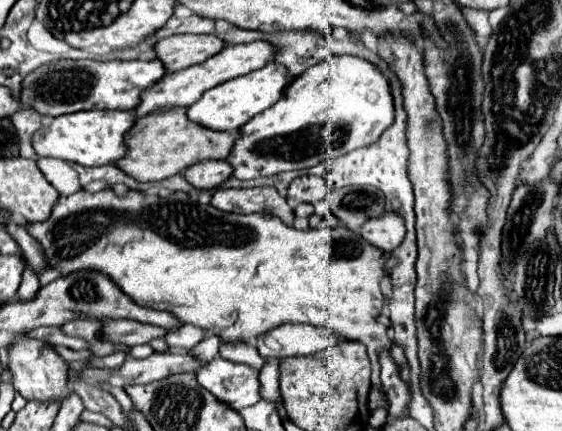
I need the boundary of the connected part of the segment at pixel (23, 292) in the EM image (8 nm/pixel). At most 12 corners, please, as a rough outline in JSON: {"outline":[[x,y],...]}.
{"outline":[[27,265],[19,299],[35,299],[39,287],[39,277]]}

